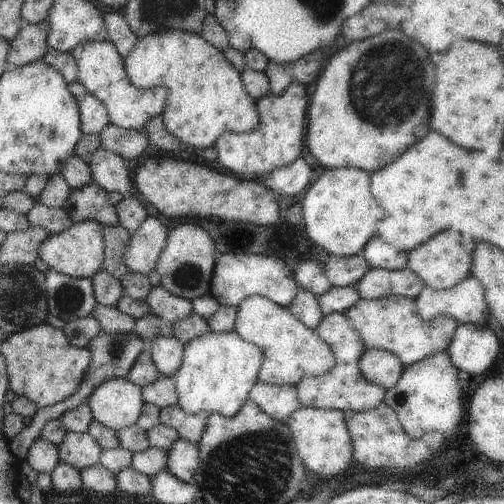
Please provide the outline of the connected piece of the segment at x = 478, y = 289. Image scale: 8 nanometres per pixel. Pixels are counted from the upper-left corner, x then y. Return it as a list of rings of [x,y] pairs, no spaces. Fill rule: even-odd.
[[[472,275],[449,289],[438,290],[425,286],[415,300],[418,312],[426,320],[444,315],[451,316],[459,324],[482,327],[486,325],[489,314],[484,287]]]

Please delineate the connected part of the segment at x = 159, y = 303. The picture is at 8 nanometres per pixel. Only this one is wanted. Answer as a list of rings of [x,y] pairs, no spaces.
[[[162,285],[153,286],[145,301],[151,307],[151,312],[154,315],[163,318],[171,325],[194,314],[190,300],[170,294]]]

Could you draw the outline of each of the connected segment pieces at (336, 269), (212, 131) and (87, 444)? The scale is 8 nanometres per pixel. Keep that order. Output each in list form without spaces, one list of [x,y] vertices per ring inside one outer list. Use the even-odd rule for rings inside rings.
[[[361,254],[348,258],[330,255],[328,262],[323,263],[322,267],[332,287],[354,287],[354,284],[371,269]]]
[[[166,31],[139,38],[136,47],[125,59],[125,68],[129,80],[138,89],[166,88],[168,90],[168,104],[161,118],[168,132],[184,144],[190,144],[194,148],[208,148],[214,144],[214,140],[218,142],[218,139],[226,133],[252,132],[261,123],[257,102],[242,86],[240,71],[232,62],[226,60],[225,54],[220,49],[214,48],[198,33]]]
[[[67,432],[65,440],[57,446],[61,463],[70,464],[78,470],[101,464],[101,444],[88,433]]]

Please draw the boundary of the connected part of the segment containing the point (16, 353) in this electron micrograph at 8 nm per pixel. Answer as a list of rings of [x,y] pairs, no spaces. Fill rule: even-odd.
[[[47,323],[9,336],[10,340],[1,344],[1,352],[9,370],[9,390],[18,397],[24,396],[32,400],[38,408],[50,407],[69,399],[81,386],[93,363],[93,353],[89,349],[78,348],[63,330]]]

